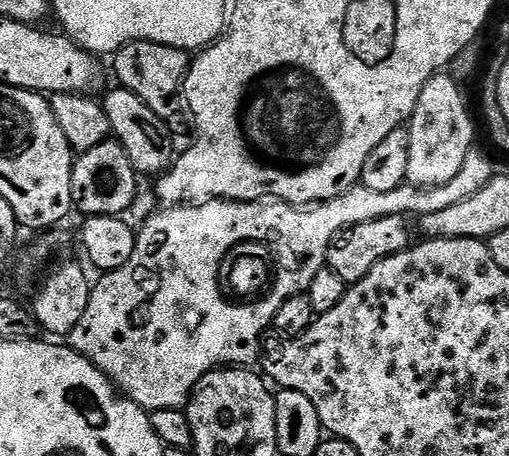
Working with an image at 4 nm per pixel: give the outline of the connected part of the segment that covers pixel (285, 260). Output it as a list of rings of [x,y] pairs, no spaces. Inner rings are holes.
[[[473,151],[465,159],[459,174],[449,183],[438,185],[435,189],[420,189],[418,185],[405,183],[393,191],[385,191],[384,193],[352,191],[341,194],[337,199],[329,199],[318,205],[305,205],[302,207],[288,205],[285,201],[274,199],[265,201],[221,201],[212,199],[198,203],[184,203],[182,205],[163,207],[160,213],[153,214],[144,223],[143,229],[141,225],[135,239],[133,256],[129,259],[129,263],[125,263],[125,267],[117,267],[117,271],[102,274],[98,278],[100,281],[96,280],[94,282],[89,307],[85,307],[85,315],[81,315],[81,323],[77,323],[77,327],[73,327],[71,332],[69,338],[70,348],[85,359],[89,359],[89,363],[93,363],[98,367],[123,396],[133,403],[137,403],[141,408],[148,411],[153,409],[183,409],[187,405],[196,383],[211,370],[220,367],[251,367],[260,360],[261,338],[264,336],[262,333],[274,326],[277,311],[281,311],[281,307],[289,299],[306,294],[309,283],[313,283],[313,275],[317,275],[317,271],[321,271],[326,266],[327,248],[333,239],[333,235],[337,235],[337,231],[357,223],[369,223],[373,219],[385,219],[389,215],[412,215],[411,213],[422,215],[433,211],[445,211],[445,207],[453,207],[453,203],[461,203],[461,199],[469,199],[469,195],[481,191],[481,187],[485,187],[491,182],[492,176],[493,170],[491,170],[490,163],[479,154],[479,151]]]

